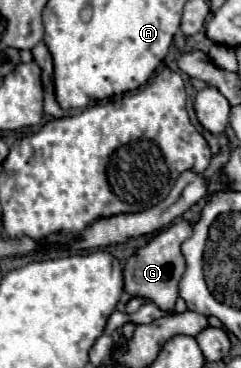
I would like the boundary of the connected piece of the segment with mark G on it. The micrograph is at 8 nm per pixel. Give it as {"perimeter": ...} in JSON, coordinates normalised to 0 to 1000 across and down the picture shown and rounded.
{"perimeter":[[[755,595],[722,606],[714,617],[656,633],[614,666],[581,671],[564,693],[548,693],[515,726],[515,769],[523,796],[539,807],[598,807],[647,829],[664,829],[672,845],[722,845],[730,813],[739,813],[739,769],[772,736],[772,704],[755,693],[747,666],[797,639],[797,606]]]}

